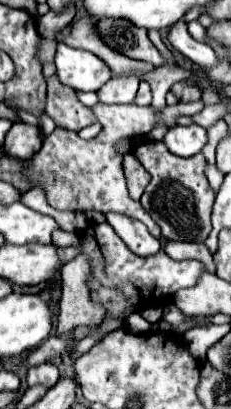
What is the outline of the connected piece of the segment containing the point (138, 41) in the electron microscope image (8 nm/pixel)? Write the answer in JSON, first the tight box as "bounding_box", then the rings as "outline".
{"bounding_box":[97,18,165,66],"outline":[[[109,18],[97,20],[97,28],[101,32],[101,38],[119,52],[125,52],[125,56],[151,62],[153,66],[165,66],[165,58],[149,40],[147,30],[127,24],[125,20],[109,20]]]}

